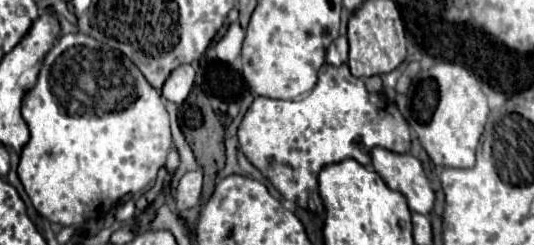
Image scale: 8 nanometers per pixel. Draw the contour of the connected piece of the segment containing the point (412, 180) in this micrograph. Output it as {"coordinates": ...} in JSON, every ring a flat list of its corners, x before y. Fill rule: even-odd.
{"coordinates":[[372,148,372,168,392,190,406,196,410,210,430,214,434,192,418,158,412,154,396,154,386,148]]}

